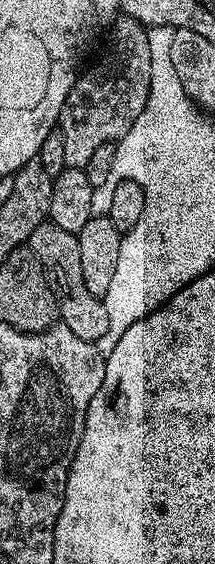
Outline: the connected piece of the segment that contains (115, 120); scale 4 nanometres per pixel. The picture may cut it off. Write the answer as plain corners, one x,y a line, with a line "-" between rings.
126,16
116,17
110,27
111,43
103,66
91,66
75,79
73,88
59,113
57,132
65,148
65,164
82,170
101,144
118,143
133,128
133,120
141,116
145,100
149,100
149,84
153,64
149,60
148,27

